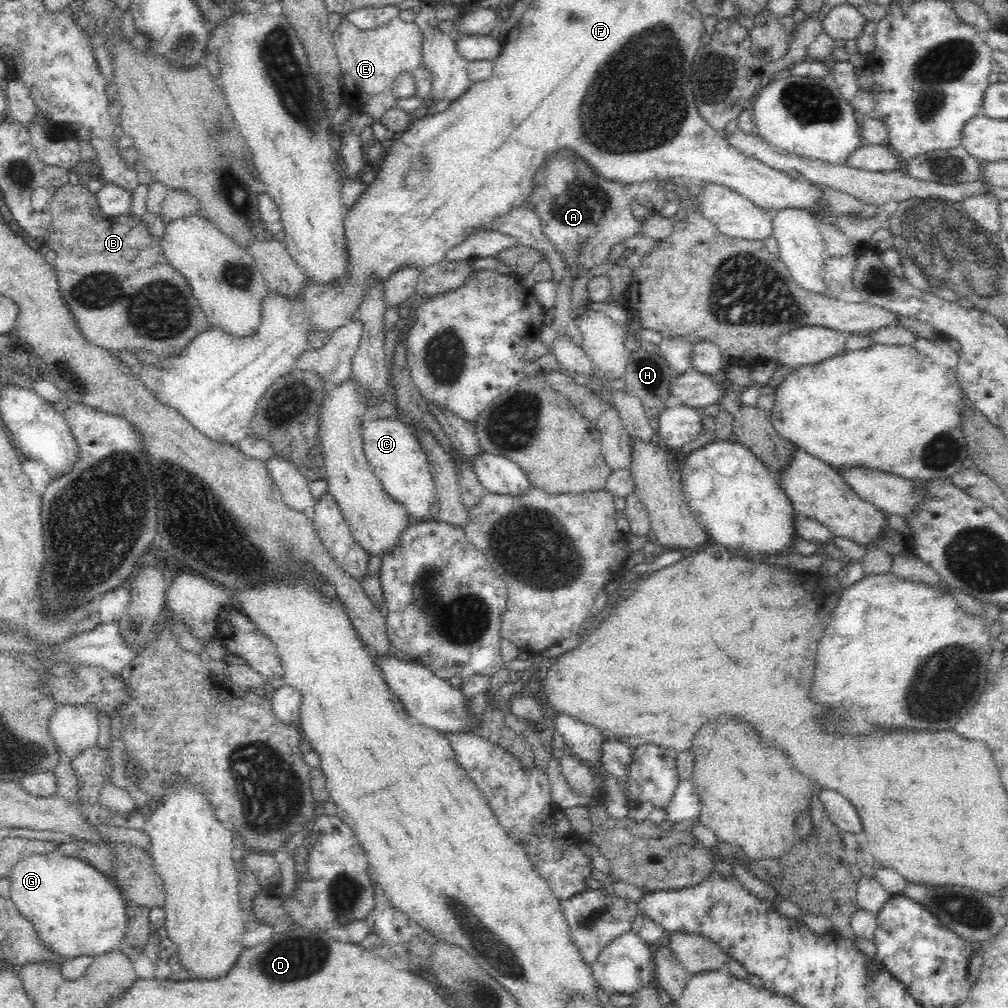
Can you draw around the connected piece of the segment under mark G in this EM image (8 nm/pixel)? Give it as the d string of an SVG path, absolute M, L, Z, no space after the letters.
M56 853L52 858L47 854L34 854L20 860L10 870L10 899L22 916L32 922L42 945L65 959L80 956L96 957L123 944L126 935L126 908L123 892L109 878L104 877L92 865L72 857Z

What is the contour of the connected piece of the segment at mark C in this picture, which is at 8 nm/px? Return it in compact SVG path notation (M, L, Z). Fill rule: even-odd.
M401 419L365 420L362 434L368 466L386 494L402 505L415 522L426 520L432 504L436 502L434 478L428 467L428 457L413 429Z

